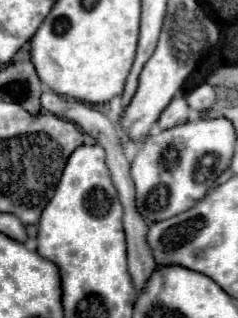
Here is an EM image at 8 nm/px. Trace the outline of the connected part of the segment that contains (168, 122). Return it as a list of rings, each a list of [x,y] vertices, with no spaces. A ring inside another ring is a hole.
[[[182,96],[172,98],[172,102],[164,108],[164,112],[158,118],[158,126],[162,130],[170,128],[170,126],[178,126],[178,122],[186,122],[188,120],[188,106],[186,100]]]

